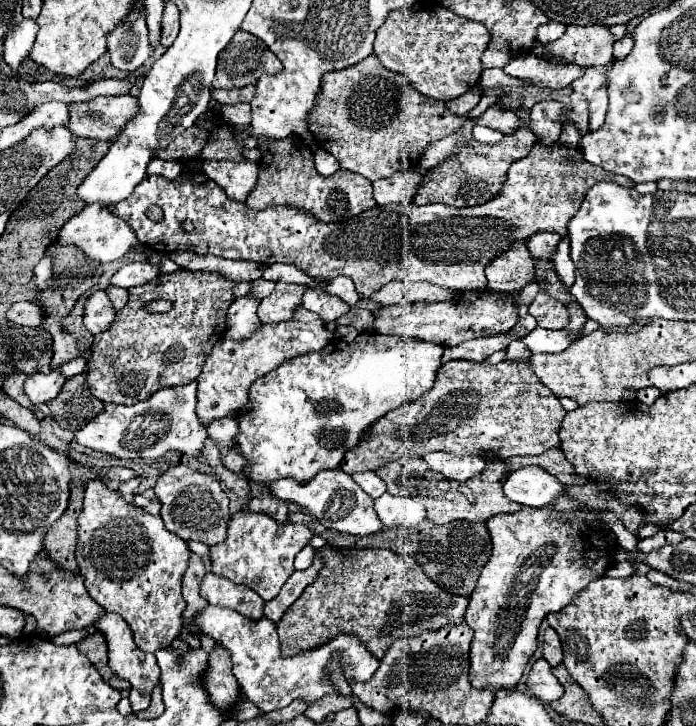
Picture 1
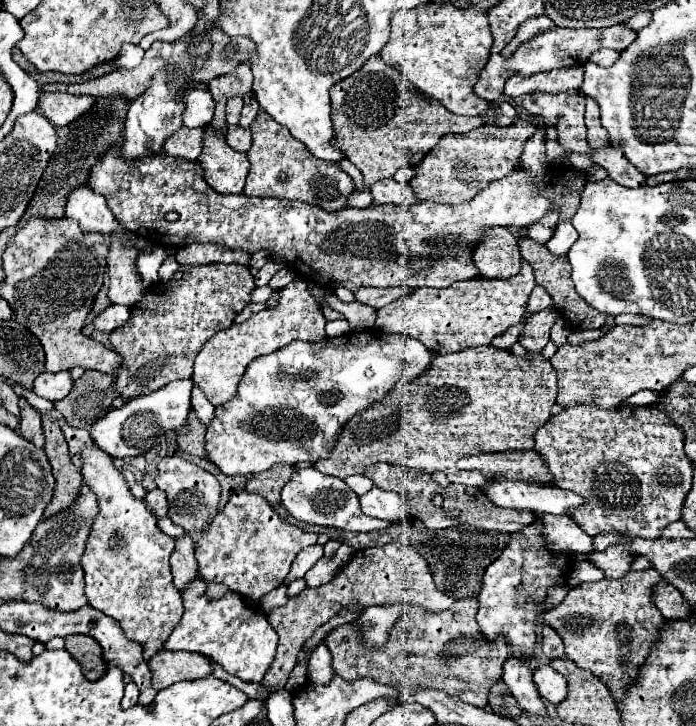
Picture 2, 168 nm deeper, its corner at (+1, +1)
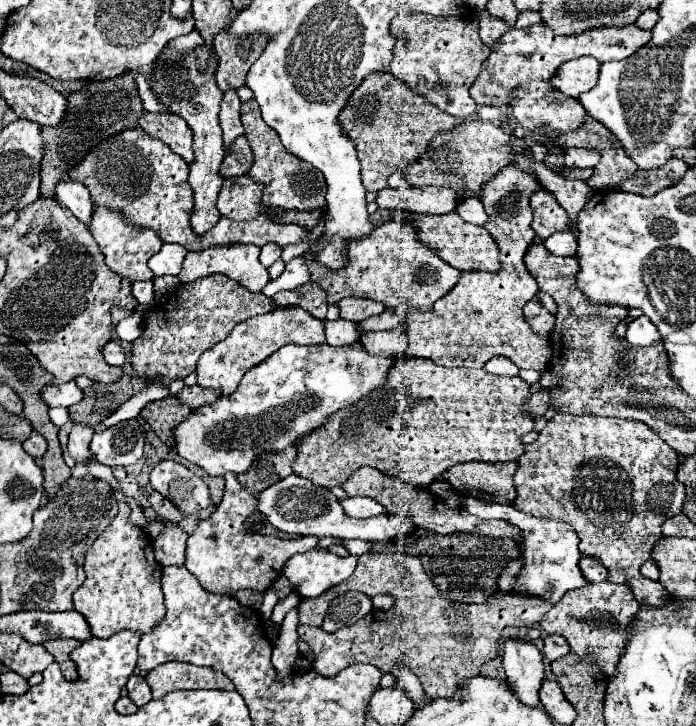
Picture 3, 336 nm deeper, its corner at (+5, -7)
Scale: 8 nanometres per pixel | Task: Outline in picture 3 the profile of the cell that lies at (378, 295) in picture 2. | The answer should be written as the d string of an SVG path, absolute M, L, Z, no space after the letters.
M345 297L339 303L339 311L341 311L341 319L349 319L349 321L365 321L369 317L375 317L379 313L385 311L385 305L371 301L371 299L357 299L357 297Z

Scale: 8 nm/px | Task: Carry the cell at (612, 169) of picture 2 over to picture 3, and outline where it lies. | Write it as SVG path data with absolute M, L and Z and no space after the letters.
M525 81L525 85L517 85L517 89L513 89L513 117L517 119L517 123L529 131L535 131L539 127L547 127L549 135L553 137L557 131L567 133L578 129L585 119L585 109L577 99L565 97L563 93L557 93L557 89L553 89L549 85L549 81Z

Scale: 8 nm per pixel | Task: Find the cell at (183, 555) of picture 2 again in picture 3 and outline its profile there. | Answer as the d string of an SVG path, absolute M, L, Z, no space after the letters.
M155 517L155 519L163 523L163 531L153 539L155 559L161 565L183 565L187 533L179 525L173 525L161 517Z

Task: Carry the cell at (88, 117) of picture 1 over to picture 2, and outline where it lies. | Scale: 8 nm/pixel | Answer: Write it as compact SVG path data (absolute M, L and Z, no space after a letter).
M41 93L39 109L41 113L55 125L65 127L75 119L89 113L89 109L97 103L91 95L69 95L69 93Z

